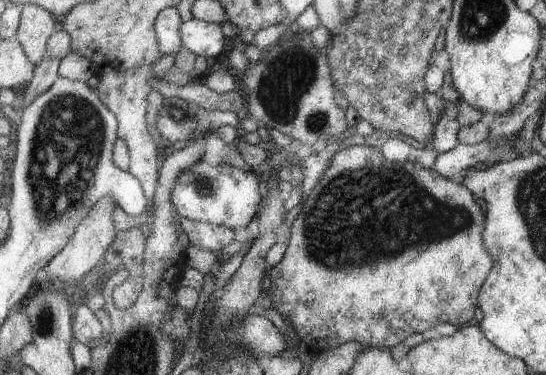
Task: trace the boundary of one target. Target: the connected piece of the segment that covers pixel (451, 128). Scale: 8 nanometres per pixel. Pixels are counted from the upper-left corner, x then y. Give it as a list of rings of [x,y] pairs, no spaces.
[[[445,102],[445,107],[439,115],[439,121],[435,125],[435,133],[432,136],[431,148],[435,151],[445,152],[459,144],[457,133],[459,130],[457,104]]]

